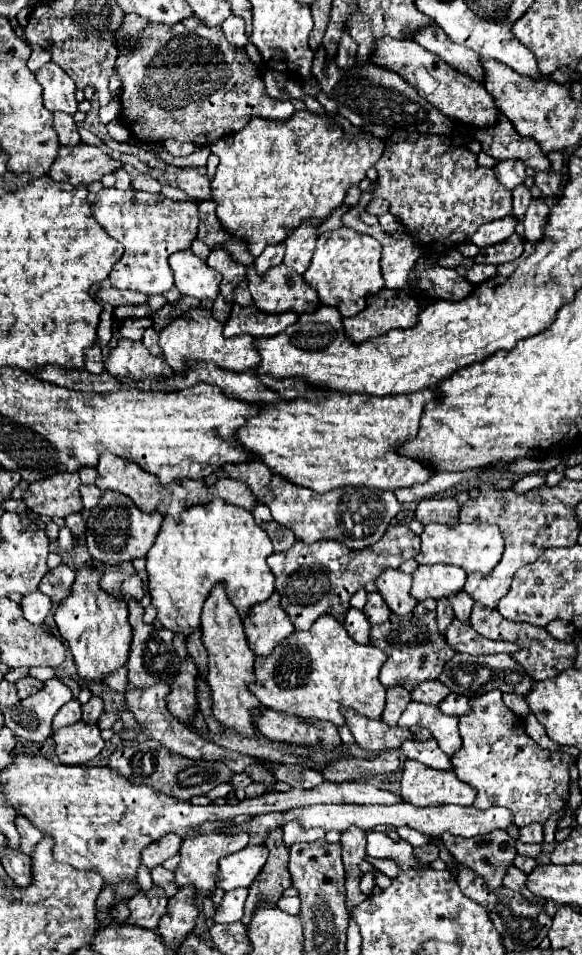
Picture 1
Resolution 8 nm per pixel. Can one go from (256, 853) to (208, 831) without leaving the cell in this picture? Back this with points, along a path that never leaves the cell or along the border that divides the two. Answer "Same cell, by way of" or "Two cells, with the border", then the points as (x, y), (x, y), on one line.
Two cells, with the border (218, 887), (218, 863), (220, 863), (221, 858), (234, 854), (248, 846)

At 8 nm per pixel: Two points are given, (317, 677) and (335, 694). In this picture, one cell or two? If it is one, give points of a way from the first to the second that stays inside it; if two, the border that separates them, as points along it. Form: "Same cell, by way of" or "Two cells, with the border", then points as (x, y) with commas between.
Same cell, by way of (328, 682)

